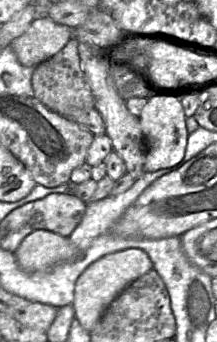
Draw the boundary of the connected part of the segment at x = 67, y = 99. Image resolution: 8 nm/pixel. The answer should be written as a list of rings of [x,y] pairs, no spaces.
[[[72,37],[57,54],[35,67],[32,76],[34,97],[51,111],[67,118],[95,107],[78,48],[79,41]]]

